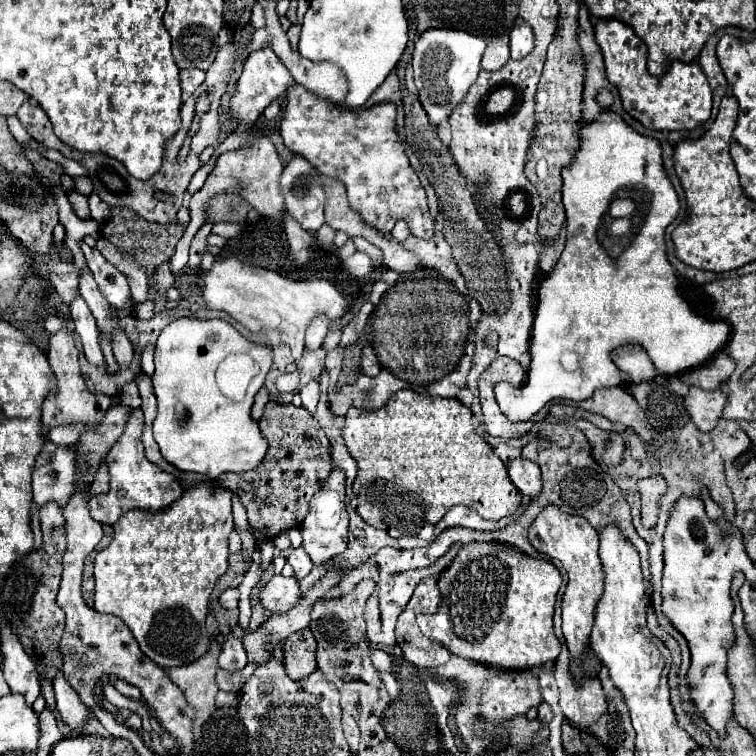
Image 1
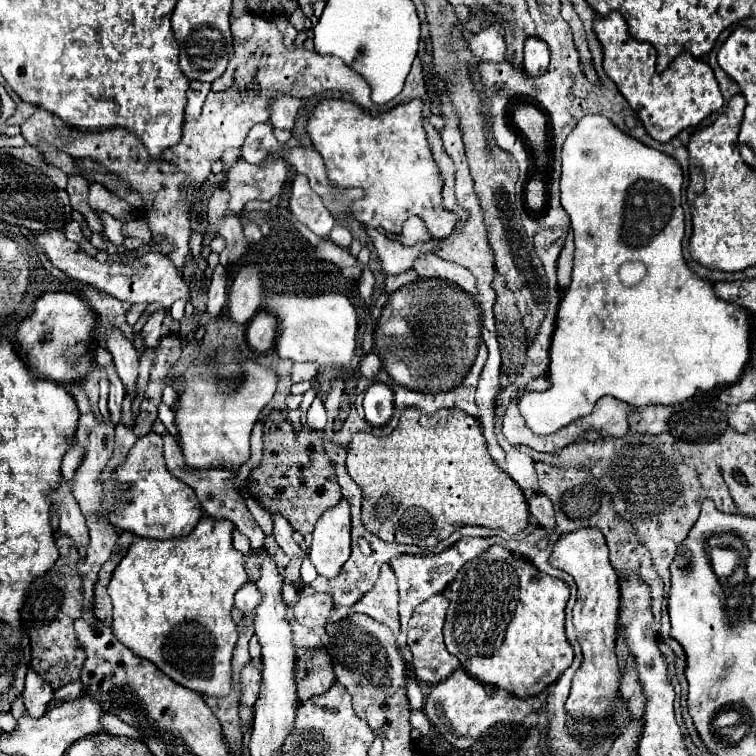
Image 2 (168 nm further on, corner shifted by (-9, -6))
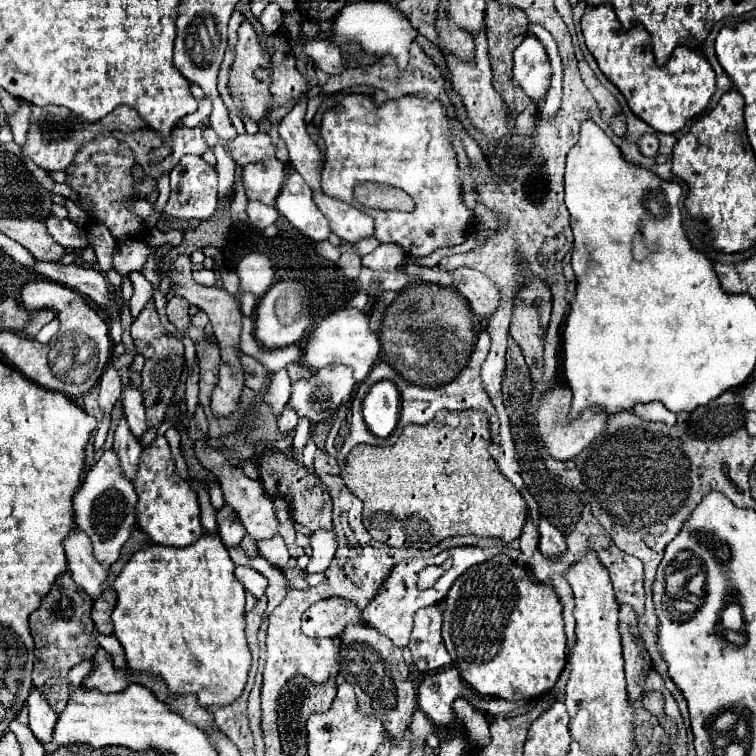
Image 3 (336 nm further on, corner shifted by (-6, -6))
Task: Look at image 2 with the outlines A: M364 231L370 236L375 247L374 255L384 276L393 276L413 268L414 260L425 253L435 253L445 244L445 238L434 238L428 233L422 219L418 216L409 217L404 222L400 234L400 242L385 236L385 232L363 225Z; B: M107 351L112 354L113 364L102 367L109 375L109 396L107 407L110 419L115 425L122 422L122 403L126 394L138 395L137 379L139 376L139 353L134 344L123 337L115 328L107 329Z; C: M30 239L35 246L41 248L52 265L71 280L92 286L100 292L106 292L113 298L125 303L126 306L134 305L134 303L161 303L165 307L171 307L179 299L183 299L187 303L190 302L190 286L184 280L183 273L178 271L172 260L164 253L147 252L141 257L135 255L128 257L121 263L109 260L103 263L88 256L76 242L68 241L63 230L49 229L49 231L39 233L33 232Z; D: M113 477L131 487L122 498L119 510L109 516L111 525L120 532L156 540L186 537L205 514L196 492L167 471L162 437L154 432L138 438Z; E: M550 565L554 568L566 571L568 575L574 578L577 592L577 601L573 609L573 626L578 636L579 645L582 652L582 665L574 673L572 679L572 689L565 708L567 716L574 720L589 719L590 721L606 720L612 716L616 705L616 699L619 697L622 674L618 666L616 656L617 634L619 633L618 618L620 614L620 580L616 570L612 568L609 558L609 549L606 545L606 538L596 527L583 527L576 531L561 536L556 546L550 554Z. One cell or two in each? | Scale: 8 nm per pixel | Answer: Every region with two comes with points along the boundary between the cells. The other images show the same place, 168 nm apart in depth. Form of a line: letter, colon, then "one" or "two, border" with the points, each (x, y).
A: two, border (431, 237), (410, 245), (402, 244), (400, 241)
B: two, border (113, 363), (119, 378), (126, 393)
C: one
D: one
E: one

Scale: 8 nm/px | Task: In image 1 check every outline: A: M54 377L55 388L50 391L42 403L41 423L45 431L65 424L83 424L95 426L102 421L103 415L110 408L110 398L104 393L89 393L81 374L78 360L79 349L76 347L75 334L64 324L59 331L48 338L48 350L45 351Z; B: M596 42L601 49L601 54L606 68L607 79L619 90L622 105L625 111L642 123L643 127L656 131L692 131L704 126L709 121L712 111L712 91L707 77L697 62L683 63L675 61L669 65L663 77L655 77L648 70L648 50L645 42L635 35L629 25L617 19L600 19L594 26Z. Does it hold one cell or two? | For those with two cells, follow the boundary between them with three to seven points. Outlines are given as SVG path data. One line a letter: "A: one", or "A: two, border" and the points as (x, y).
A: one
B: one

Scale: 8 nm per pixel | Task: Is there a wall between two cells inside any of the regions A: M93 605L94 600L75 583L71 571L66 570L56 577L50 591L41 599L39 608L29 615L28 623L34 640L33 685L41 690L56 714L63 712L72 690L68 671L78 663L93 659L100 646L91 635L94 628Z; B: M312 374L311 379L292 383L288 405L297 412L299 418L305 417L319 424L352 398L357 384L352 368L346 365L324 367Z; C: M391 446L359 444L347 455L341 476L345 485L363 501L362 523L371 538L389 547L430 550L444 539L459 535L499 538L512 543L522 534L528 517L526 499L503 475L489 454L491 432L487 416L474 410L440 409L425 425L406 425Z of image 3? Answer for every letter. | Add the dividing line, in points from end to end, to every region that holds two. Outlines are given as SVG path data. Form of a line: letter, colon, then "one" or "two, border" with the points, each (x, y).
A: one
B: one
C: one

